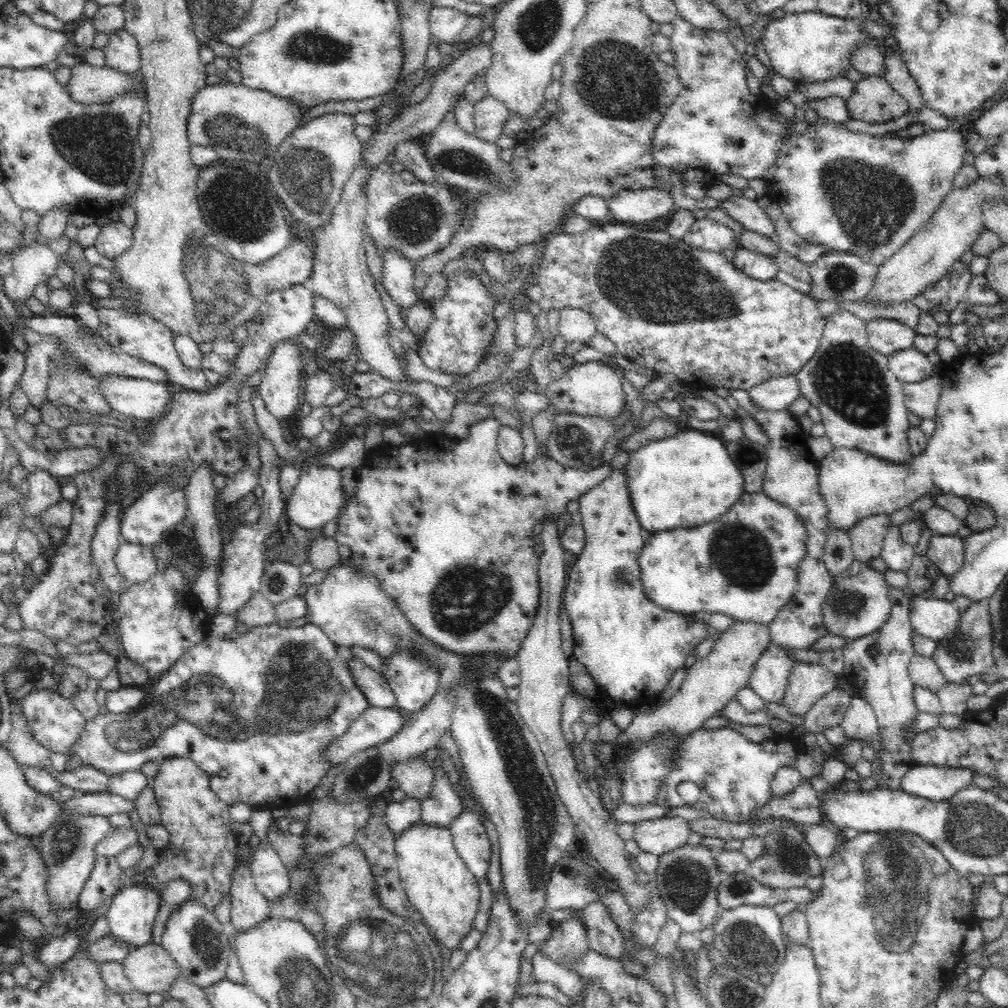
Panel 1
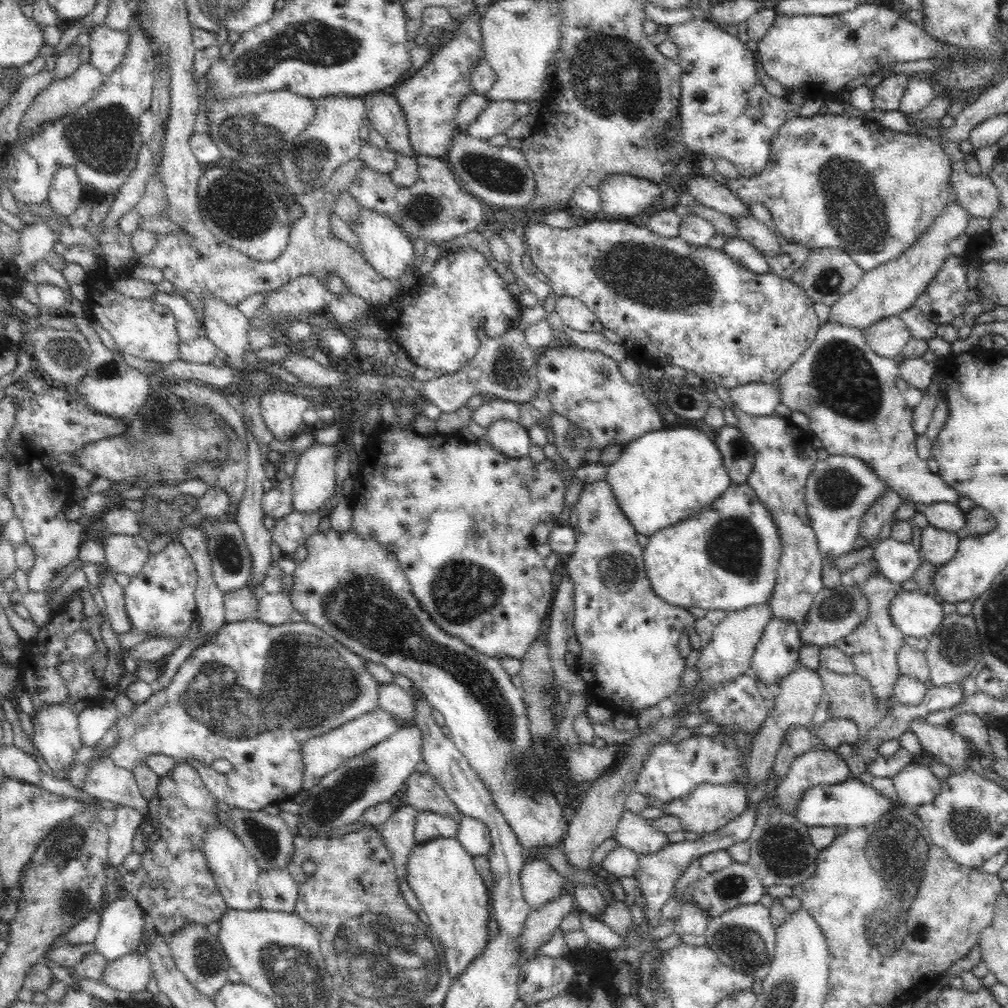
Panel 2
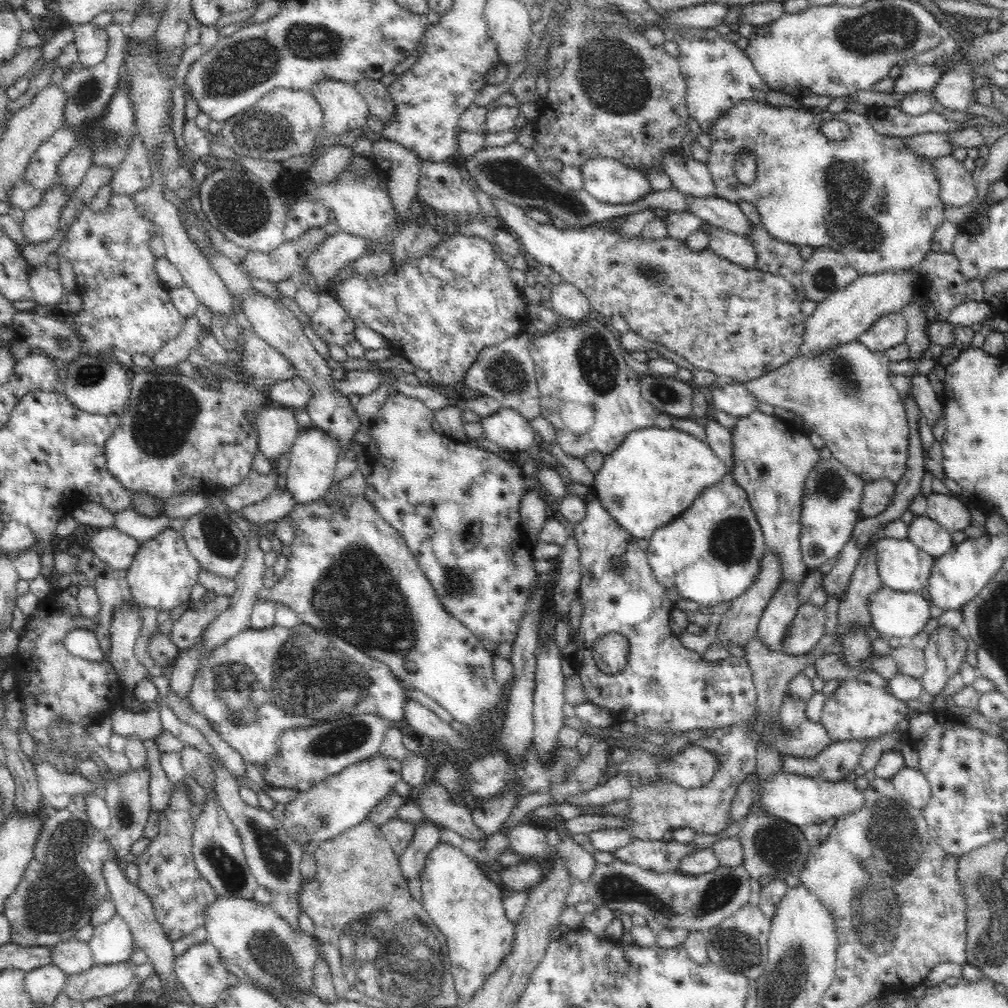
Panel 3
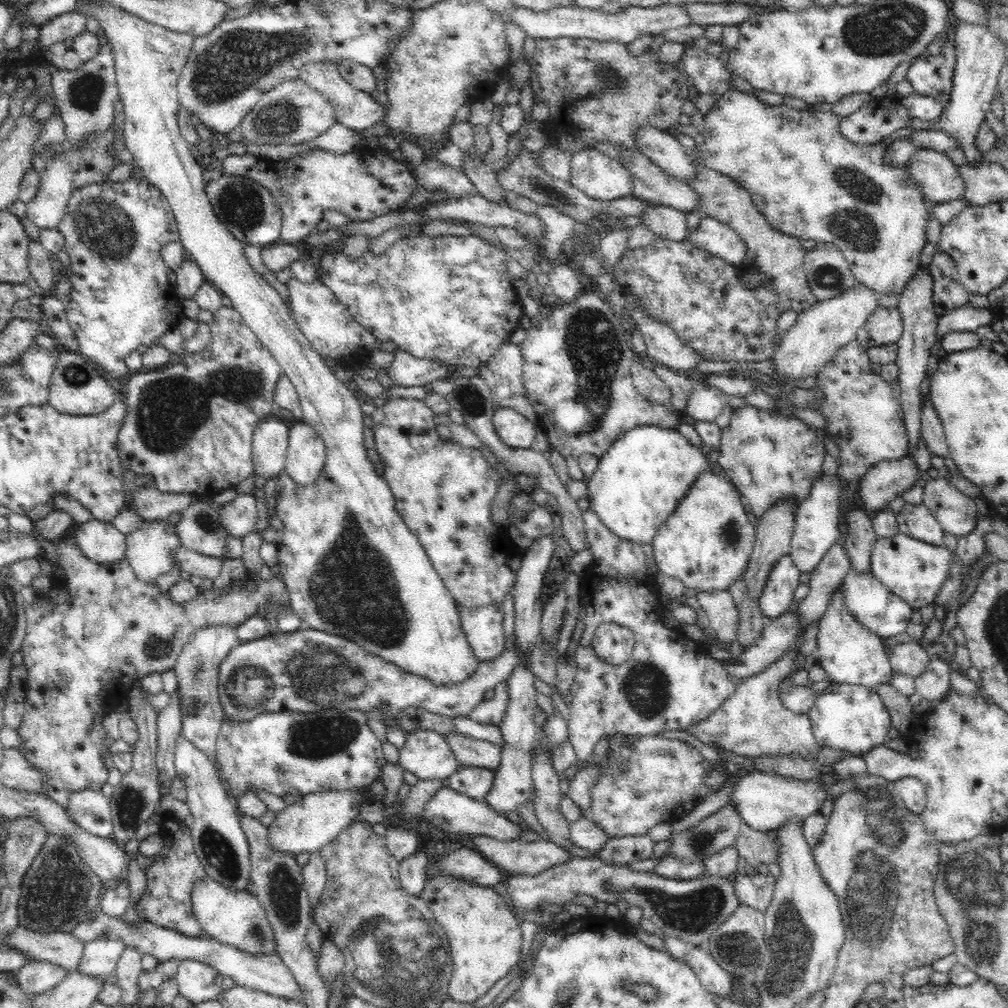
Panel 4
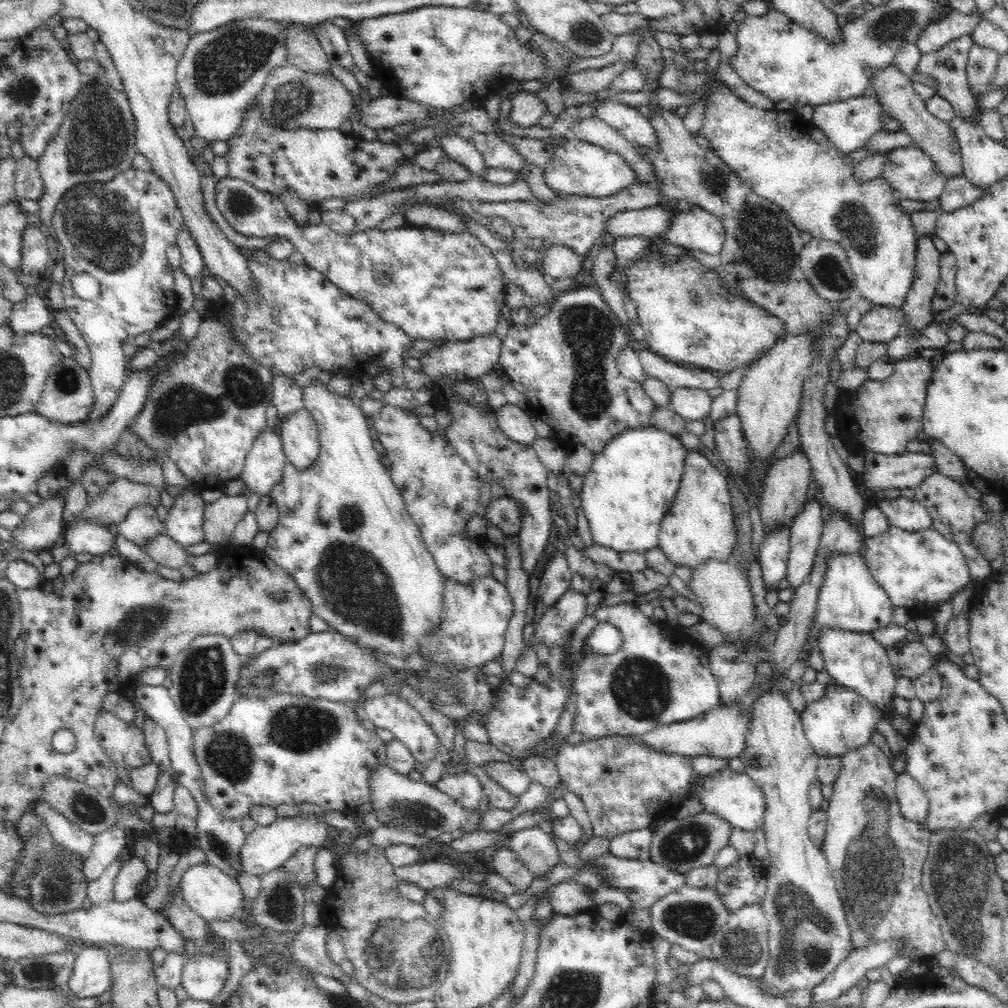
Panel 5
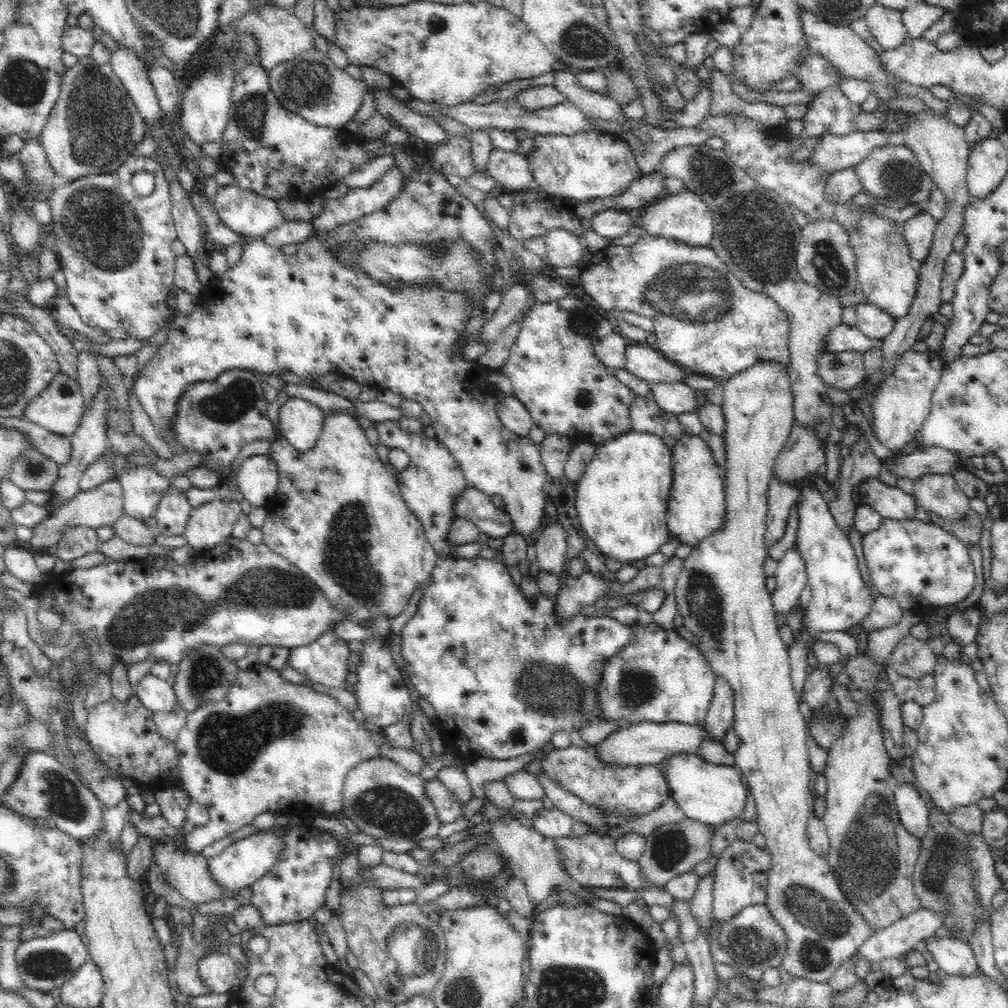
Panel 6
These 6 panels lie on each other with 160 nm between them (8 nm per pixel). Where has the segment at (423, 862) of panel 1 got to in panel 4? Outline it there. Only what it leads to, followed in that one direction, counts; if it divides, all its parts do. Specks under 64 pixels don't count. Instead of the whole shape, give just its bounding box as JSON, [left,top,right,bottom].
[420,872,522,1004]

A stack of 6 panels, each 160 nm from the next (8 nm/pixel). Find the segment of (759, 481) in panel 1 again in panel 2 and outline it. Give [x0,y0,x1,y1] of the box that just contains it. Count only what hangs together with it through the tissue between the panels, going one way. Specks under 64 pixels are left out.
[714,425,756,484]

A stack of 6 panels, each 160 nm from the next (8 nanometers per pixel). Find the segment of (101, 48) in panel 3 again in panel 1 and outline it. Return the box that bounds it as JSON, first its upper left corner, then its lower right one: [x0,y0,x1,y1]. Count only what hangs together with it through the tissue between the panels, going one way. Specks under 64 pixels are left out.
[106,29,141,74]

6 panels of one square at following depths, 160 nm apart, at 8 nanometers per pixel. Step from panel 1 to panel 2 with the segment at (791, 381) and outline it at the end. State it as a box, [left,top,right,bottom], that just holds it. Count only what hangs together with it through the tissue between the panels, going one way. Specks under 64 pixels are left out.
[727,382,781,416]

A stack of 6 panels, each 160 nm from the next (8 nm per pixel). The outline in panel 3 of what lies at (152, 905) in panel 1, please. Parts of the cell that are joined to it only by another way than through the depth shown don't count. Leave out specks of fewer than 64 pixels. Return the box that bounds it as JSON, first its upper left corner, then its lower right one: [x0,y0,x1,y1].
[89,912,135,965]

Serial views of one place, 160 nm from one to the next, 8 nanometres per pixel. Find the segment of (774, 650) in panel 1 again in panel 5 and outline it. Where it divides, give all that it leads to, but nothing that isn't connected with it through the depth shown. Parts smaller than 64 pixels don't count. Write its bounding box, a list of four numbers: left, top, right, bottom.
[759,527,790,593]

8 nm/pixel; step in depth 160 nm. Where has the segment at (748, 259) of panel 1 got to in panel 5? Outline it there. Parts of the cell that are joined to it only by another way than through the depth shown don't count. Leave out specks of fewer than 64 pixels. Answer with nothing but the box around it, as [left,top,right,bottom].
[665,205,725,256]

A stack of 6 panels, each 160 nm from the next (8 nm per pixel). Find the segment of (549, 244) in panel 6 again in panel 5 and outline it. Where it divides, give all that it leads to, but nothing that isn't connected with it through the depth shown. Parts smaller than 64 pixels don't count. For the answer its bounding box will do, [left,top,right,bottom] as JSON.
[540,243,582,280]

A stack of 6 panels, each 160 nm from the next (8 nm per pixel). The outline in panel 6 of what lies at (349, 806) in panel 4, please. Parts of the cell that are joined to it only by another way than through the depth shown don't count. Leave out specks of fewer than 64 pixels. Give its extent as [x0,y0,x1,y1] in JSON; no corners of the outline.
[208,831,284,897]

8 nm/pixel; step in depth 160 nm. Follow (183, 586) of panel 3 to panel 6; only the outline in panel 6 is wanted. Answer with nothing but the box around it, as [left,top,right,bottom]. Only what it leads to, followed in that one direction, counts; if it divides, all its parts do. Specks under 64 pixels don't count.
[116,454,171,522]

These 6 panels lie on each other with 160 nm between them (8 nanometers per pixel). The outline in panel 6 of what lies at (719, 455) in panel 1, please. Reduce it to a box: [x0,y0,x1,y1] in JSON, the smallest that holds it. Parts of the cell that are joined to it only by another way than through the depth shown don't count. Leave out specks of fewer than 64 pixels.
[575,430,673,562]

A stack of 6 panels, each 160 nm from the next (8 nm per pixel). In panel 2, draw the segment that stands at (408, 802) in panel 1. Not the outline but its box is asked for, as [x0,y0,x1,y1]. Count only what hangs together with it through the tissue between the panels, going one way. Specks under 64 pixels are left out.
[377,802,420,916]

